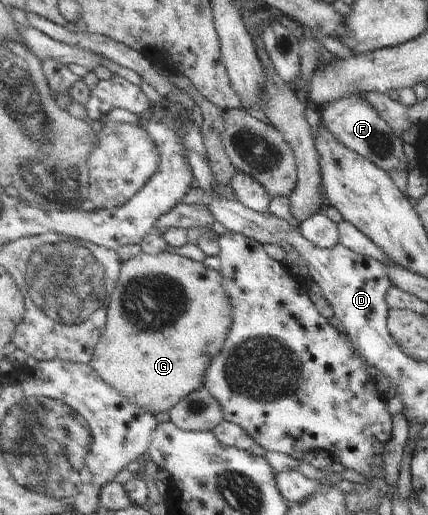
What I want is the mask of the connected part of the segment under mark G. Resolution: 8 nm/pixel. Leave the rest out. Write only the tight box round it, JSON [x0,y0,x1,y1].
[91,251,232,415]

